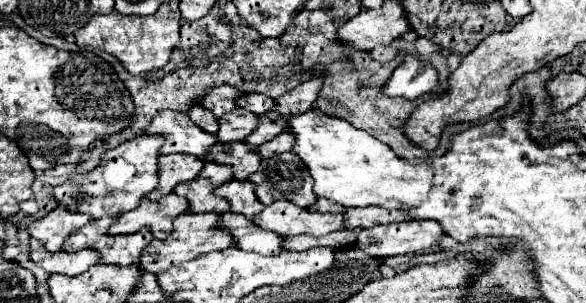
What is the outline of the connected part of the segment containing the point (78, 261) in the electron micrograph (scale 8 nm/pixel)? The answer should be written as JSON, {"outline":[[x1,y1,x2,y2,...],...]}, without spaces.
{"outline":[[30,239,30,259,36,261,48,273,62,273,62,275,74,277,84,273,88,267,96,265,100,255,88,249,76,251,76,253,68,253,68,251,50,253,50,251,44,251,44,245,38,239]]}

